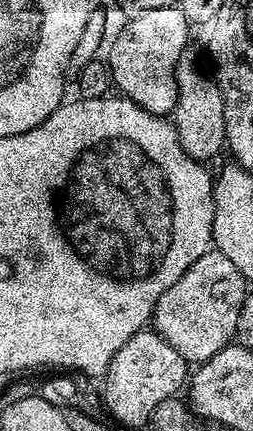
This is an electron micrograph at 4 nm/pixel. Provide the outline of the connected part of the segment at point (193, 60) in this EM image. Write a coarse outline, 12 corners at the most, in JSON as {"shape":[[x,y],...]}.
{"shape":[[198,57],[174,68],[172,124],[193,161],[226,145],[223,99]]}

